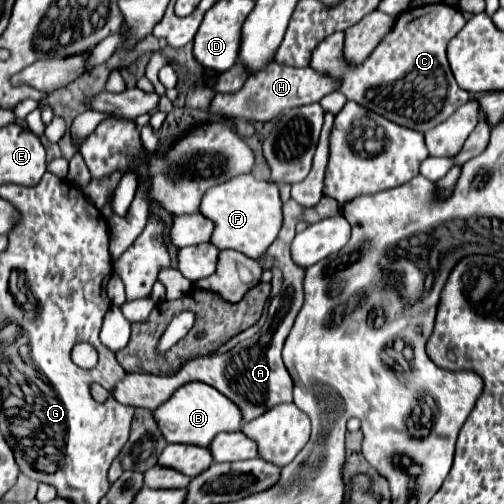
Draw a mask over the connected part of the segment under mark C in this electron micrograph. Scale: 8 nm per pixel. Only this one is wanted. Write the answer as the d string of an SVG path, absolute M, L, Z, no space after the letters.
M446 3L412 7L396 17L392 31L388 31L388 35L384 35L384 39L374 47L374 51L368 55L368 61L358 63L358 65L350 63L344 57L344 33L332 33L322 43L318 43L318 47L314 49L310 67L322 75L336 79L340 83L338 91L342 95L346 95L348 101L356 101L356 103L360 103L360 107L366 107L368 111L374 111L396 125L426 133L428 129L436 127L438 123L446 121L460 105L464 105L470 99L470 93L456 85L450 65L448 65L448 59L446 59L448 41L460 33L464 23L466 23L466 19L460 13L460 9L446 5Z

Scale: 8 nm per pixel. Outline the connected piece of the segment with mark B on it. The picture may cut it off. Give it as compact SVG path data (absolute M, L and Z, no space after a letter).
M200 381L182 385L164 405L160 405L156 409L156 421L168 443L192 443L200 447L208 447L222 431L238 431L244 423L242 411L236 407L236 403Z

